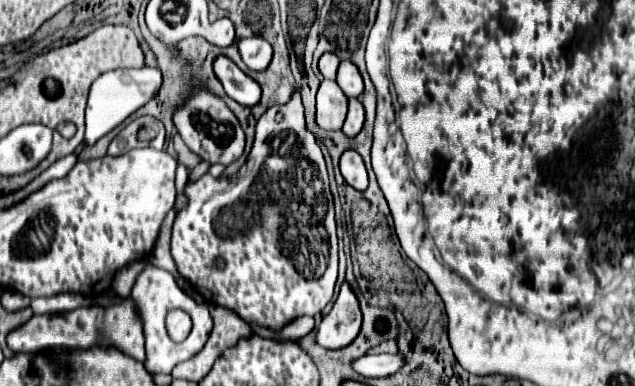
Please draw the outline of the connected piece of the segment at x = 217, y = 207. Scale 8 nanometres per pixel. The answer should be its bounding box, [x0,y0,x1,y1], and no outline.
[171,92,337,328]

